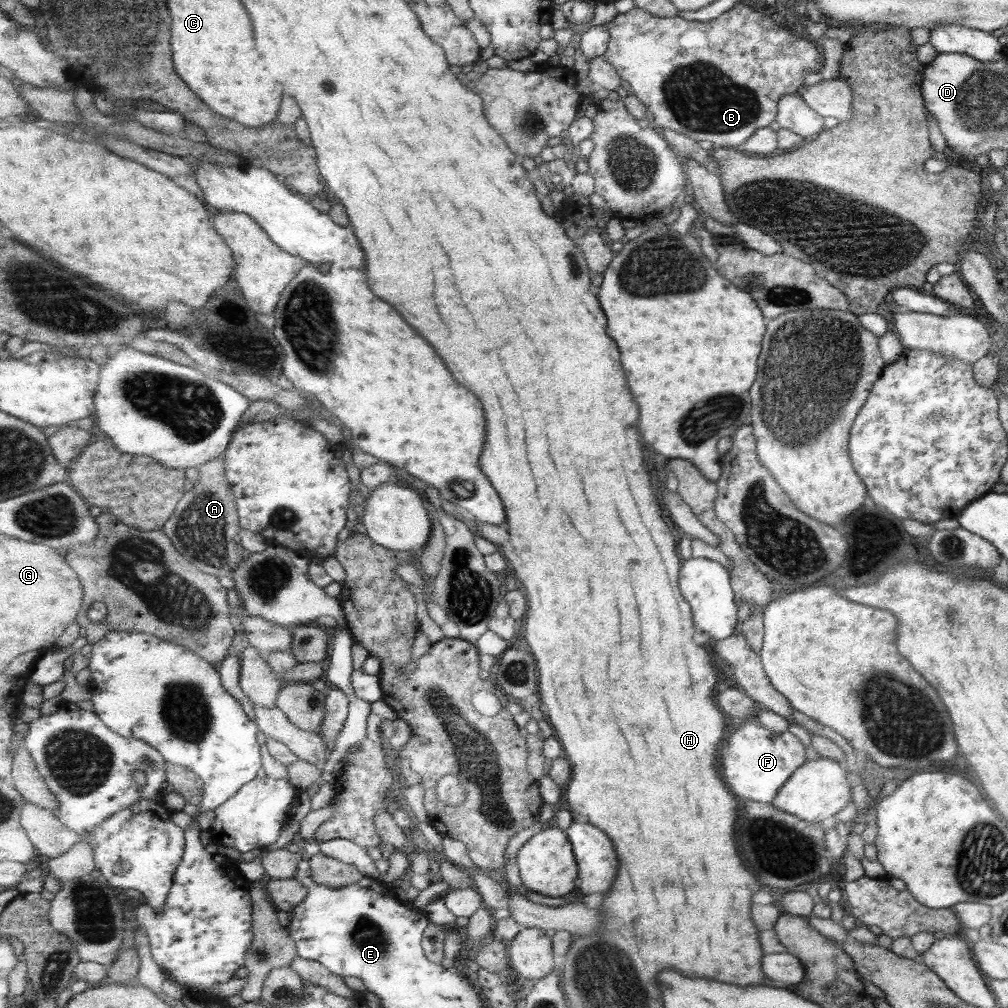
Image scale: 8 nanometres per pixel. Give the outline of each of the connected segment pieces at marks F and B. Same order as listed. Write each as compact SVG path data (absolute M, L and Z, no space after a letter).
M749 717L729 734L725 748L721 750L721 774L725 774L725 782L729 782L733 794L743 800L770 804L784 782L806 761L803 747L801 741L788 730L777 734Z
M739 2L706 22L679 16L661 18L635 7L631 12L618 13L604 25L611 33L604 57L653 114L656 127L681 132L697 141L709 141L716 148L744 145L758 129L776 120L777 100L797 93L803 86L803 78L808 73L819 72L824 65L822 53L815 49L815 43L776 26L763 12Z

